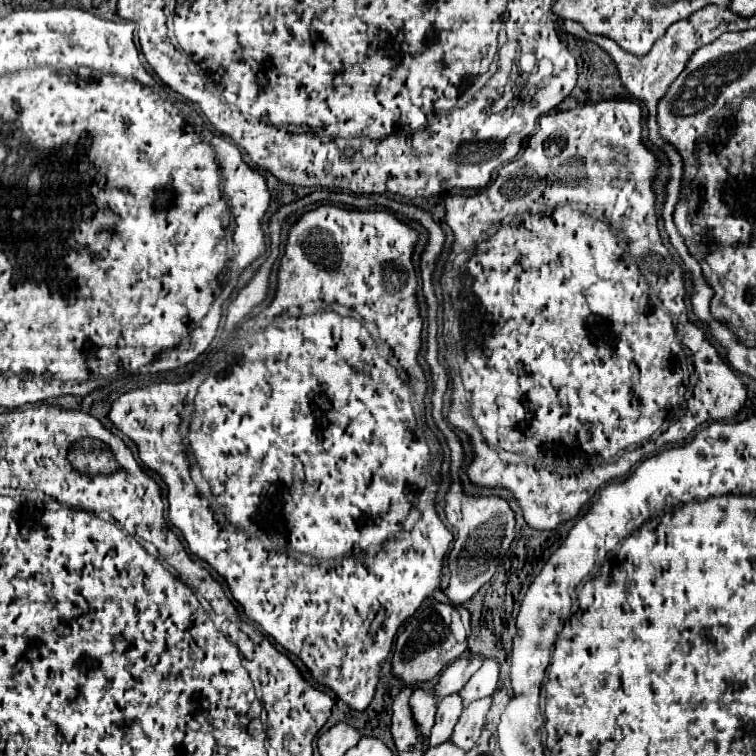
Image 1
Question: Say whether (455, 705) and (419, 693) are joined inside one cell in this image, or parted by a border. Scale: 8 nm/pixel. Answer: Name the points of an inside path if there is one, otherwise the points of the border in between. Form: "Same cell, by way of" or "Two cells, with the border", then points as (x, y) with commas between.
Two cells, with the border (428, 738), (431, 733), (431, 728), (434, 726), (435, 723), (439, 698)

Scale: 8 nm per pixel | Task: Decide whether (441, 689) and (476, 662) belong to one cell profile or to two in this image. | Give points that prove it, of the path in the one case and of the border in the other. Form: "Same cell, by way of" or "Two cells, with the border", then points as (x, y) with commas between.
Same cell, by way of (461, 679)

